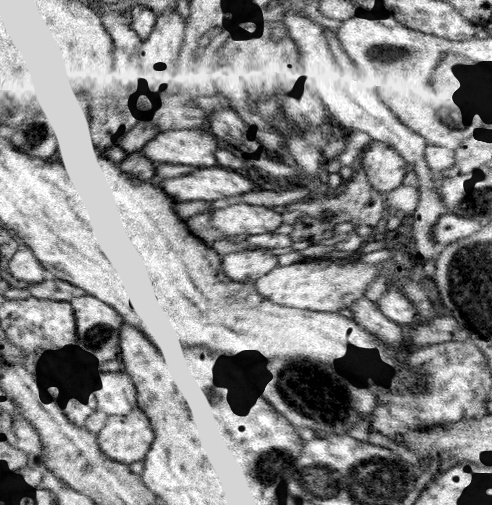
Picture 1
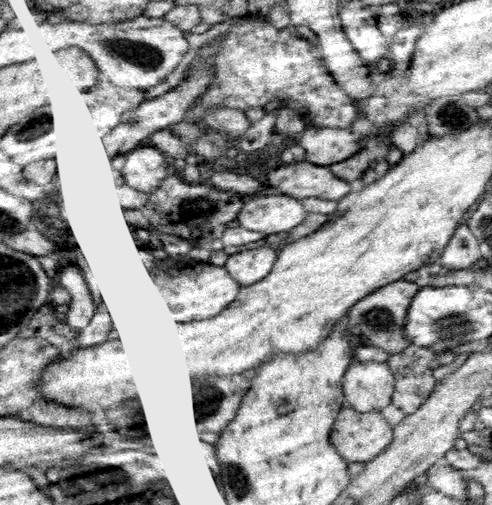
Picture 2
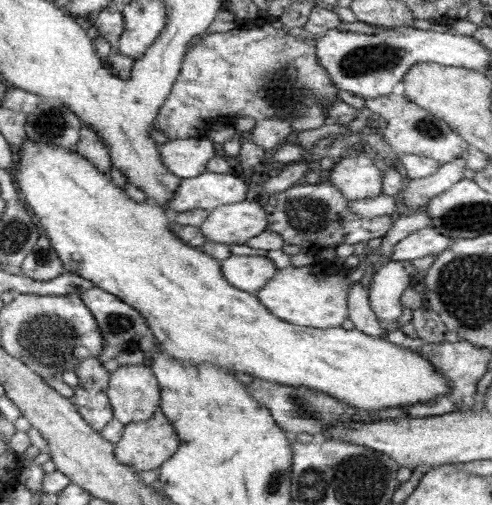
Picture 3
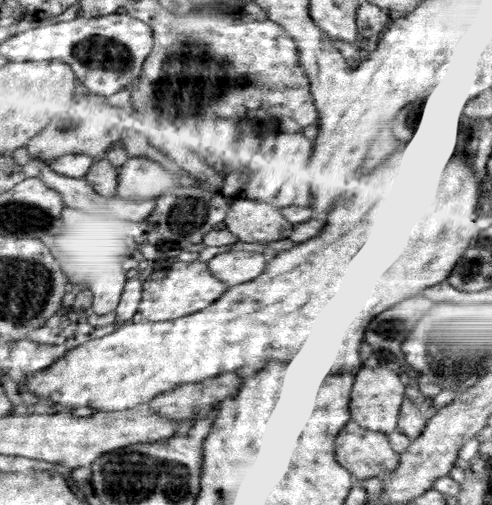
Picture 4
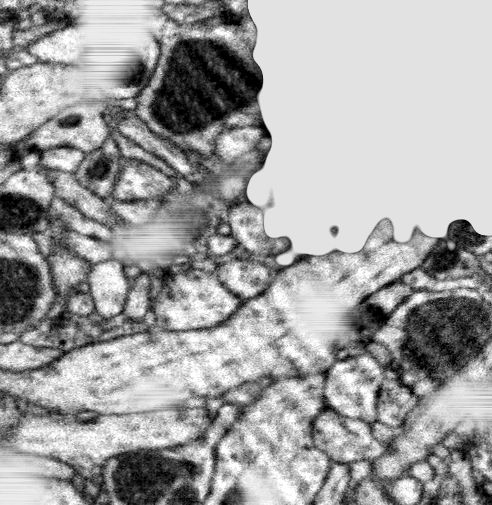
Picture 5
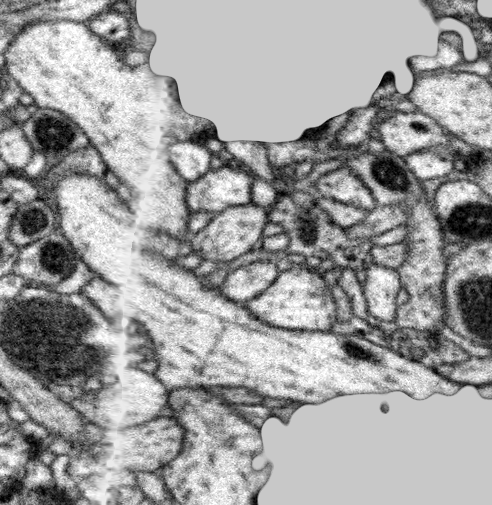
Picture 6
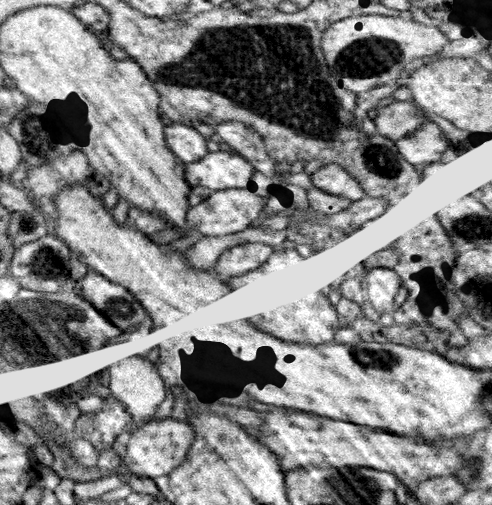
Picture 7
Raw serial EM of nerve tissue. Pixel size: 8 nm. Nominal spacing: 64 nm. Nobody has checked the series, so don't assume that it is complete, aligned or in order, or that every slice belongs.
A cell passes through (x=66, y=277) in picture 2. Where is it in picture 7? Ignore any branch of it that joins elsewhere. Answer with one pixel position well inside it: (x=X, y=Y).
(x=382, y=285)

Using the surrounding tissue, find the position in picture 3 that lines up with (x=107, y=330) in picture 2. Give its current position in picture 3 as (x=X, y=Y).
(x=355, y=324)

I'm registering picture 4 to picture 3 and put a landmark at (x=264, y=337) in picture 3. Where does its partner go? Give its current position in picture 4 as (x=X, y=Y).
(x=213, y=329)

